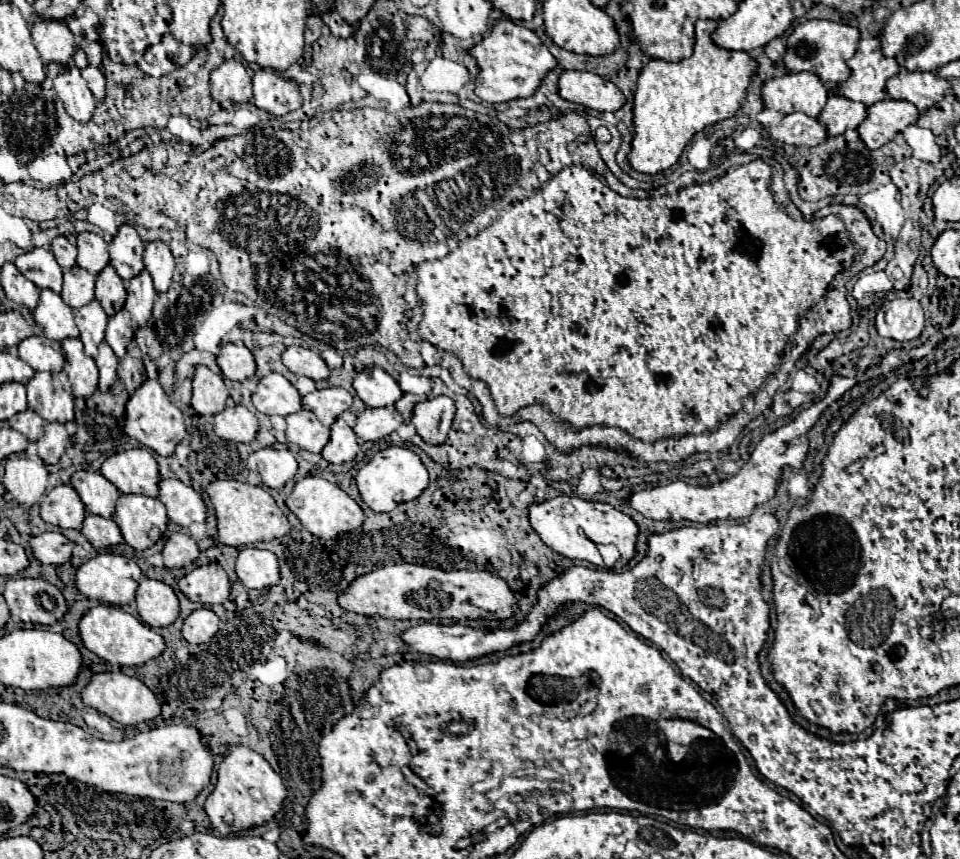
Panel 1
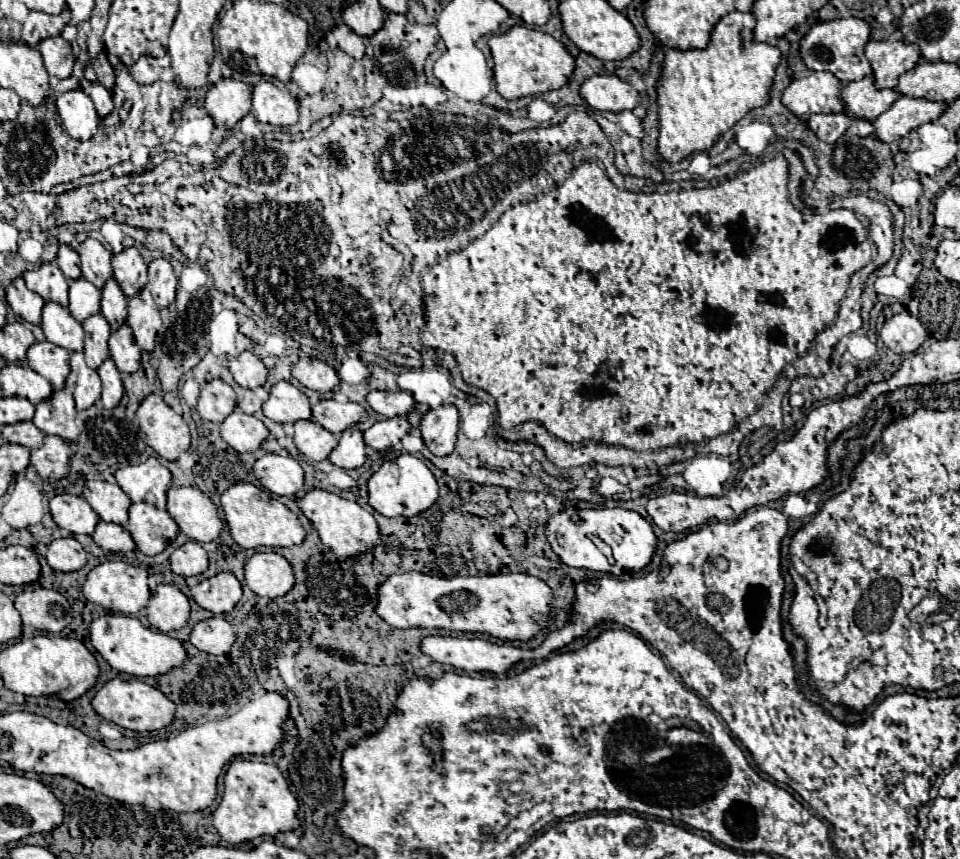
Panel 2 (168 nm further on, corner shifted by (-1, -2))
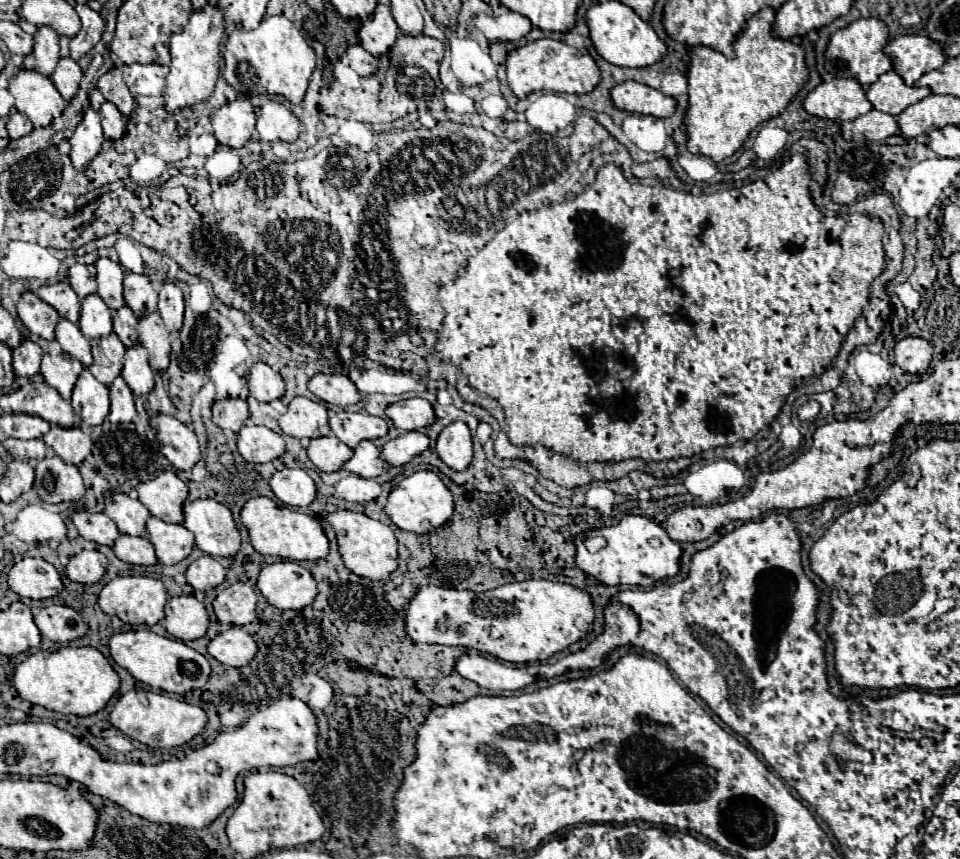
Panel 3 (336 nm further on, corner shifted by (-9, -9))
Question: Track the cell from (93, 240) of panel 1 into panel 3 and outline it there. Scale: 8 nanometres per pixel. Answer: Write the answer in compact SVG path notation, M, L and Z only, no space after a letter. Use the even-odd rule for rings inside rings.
M98 258L94 266L96 266L96 282L98 282L100 298L108 304L108 308L118 310L124 304L124 298L122 298L124 270L122 270L122 266L112 262L110 258Z

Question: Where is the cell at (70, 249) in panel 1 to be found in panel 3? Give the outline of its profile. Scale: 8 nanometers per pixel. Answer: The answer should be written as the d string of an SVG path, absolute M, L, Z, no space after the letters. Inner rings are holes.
M86 264L70 266L68 282L74 288L74 292L78 294L78 298L84 298L84 296L96 292L96 280L94 280L94 276Z

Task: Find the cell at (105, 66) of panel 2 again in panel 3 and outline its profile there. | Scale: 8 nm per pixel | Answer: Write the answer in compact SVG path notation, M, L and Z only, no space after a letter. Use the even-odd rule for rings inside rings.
M112 68L110 72L106 72L100 80L98 80L98 88L100 92L104 94L106 100L110 100L112 104L118 106L118 110L124 114L124 116L130 116L134 112L134 98L122 78L122 72L118 68Z

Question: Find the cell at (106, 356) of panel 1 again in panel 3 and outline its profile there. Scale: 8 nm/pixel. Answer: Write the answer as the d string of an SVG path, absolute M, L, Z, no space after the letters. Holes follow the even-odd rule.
M118 376L114 378L112 386L110 386L110 422L132 422L136 416L136 408L134 408L134 400L132 400L132 390L126 386L124 378Z

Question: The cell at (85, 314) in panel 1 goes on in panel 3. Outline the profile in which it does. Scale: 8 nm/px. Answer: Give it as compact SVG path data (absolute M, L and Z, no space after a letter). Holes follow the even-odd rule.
M116 334L94 338L92 340L94 364L90 366L90 372L94 374L94 378L98 382L110 386L110 382L116 376L120 376L124 352L126 352L126 346L120 342L120 338Z

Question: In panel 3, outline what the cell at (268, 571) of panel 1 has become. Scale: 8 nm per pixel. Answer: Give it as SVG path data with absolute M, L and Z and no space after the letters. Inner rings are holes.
M290 560L264 566L256 586L262 596L280 610L300 610L314 602L318 594L312 574Z

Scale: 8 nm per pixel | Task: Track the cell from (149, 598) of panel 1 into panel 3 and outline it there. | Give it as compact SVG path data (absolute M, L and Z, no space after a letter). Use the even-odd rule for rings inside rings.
M194 596L168 598L166 602L164 628L178 640L196 640L206 634L208 614L202 602Z

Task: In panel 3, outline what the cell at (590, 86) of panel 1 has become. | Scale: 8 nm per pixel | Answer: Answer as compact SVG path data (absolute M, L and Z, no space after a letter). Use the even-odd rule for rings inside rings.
M622 82L616 84L610 90L610 100L618 110L624 112L636 112L636 114L646 114L646 116L656 116L656 118L666 118L674 114L676 100L670 96L664 96L662 92L640 84L640 82Z

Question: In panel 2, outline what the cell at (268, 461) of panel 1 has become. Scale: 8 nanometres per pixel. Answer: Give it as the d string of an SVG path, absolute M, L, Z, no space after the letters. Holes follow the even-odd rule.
M264 455L254 463L254 475L262 487L274 495L294 495L304 485L304 471L300 463L288 455Z

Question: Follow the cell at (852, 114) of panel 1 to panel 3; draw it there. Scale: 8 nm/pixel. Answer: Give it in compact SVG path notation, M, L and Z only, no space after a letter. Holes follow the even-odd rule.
M894 70L882 74L878 78L878 82L874 82L872 86L866 88L866 98L872 102L872 106L876 110L892 114L892 116L898 116L902 110L920 102L928 94L930 94L930 90L926 90L926 88L906 86L902 82L902 78L898 78L898 74L894 74Z

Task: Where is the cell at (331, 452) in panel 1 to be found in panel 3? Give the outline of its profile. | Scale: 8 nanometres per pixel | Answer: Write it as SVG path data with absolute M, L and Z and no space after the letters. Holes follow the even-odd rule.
M362 440L354 448L354 456L344 462L344 470L354 472L362 478L376 478L384 472L384 462L380 460L378 448L370 440Z

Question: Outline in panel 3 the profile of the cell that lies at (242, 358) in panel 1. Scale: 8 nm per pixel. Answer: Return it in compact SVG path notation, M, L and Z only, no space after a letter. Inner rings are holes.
M256 362L248 374L248 390L260 402L270 402L282 398L284 382L278 372L274 372L268 364Z

